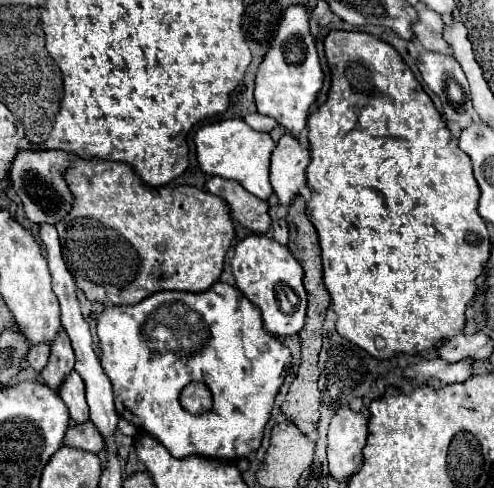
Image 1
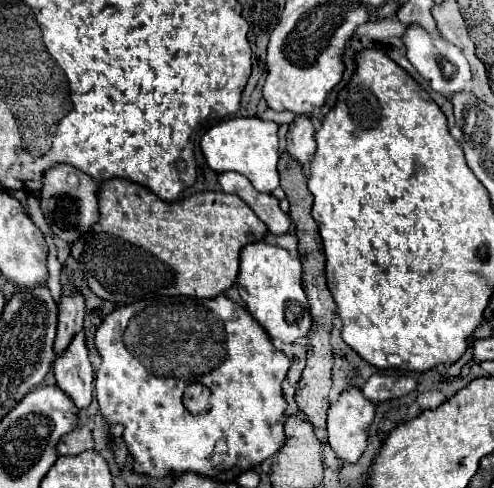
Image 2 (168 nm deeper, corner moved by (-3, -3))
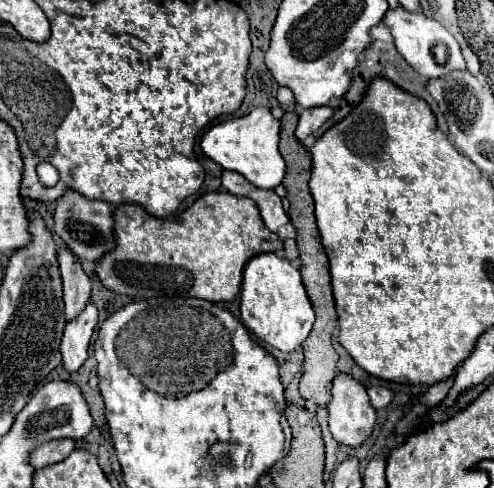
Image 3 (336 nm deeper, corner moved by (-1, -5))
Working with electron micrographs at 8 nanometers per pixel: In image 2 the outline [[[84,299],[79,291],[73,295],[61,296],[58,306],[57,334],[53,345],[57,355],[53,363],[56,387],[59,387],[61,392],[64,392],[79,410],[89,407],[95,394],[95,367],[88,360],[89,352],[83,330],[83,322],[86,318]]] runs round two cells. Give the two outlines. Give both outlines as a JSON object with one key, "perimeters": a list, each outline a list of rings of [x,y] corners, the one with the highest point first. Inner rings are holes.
{"perimeters":[[[[77,291],[73,295],[61,296],[58,306],[57,334],[53,349],[57,356],[61,356],[79,331],[83,330],[85,320],[85,298]]],[[[84,330],[74,336],[68,349],[53,363],[56,387],[72,400],[79,410],[86,409],[95,394],[95,367],[88,360]]]]}

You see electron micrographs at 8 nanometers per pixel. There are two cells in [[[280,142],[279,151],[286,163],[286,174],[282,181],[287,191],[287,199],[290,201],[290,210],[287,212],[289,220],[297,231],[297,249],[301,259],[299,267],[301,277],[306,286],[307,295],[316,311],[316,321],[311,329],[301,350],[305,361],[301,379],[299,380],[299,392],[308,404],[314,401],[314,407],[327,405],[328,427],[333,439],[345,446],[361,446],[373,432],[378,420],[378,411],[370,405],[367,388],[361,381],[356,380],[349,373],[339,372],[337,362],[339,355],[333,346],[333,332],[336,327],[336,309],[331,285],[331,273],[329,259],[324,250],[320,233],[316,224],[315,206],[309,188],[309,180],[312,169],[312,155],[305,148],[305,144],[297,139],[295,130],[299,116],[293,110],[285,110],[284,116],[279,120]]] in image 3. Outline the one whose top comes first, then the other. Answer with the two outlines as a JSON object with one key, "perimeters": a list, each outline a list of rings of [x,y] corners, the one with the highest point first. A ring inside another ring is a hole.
{"perimeters":[[[[285,110],[284,116],[279,121],[281,122],[279,151],[287,166],[282,181],[282,185],[287,191],[287,199],[290,201],[290,210],[287,214],[298,235],[297,249],[301,259],[300,274],[306,286],[307,295],[312,302],[312,307],[316,311],[314,327],[312,327],[305,343],[301,345],[305,361],[299,380],[299,392],[308,404],[314,401],[314,407],[325,406],[331,402],[332,380],[337,375],[337,362],[339,360],[339,355],[333,346],[333,332],[338,331],[338,327],[336,327],[338,317],[336,317],[337,312],[331,285],[329,259],[316,224],[315,206],[309,188],[312,155],[295,134],[299,116],[293,110]]],[[[337,372],[332,380],[331,402],[327,403],[328,427],[333,439],[345,446],[361,446],[373,432],[378,420],[378,411],[370,405],[367,388],[349,373]]]]}

